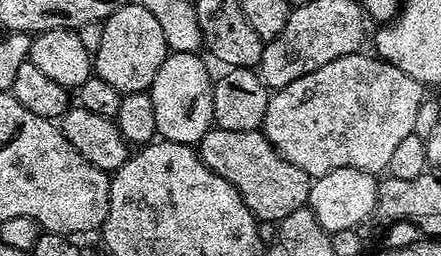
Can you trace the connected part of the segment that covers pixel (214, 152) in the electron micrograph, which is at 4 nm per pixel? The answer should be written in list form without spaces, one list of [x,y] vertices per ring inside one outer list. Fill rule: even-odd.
[[[214,126],[201,139],[199,155],[210,170],[219,174],[219,178],[227,178],[227,182],[235,186],[258,221],[280,222],[287,218],[287,214],[292,214],[294,210],[306,207],[309,203],[311,177],[281,156],[261,130],[244,132]]]

